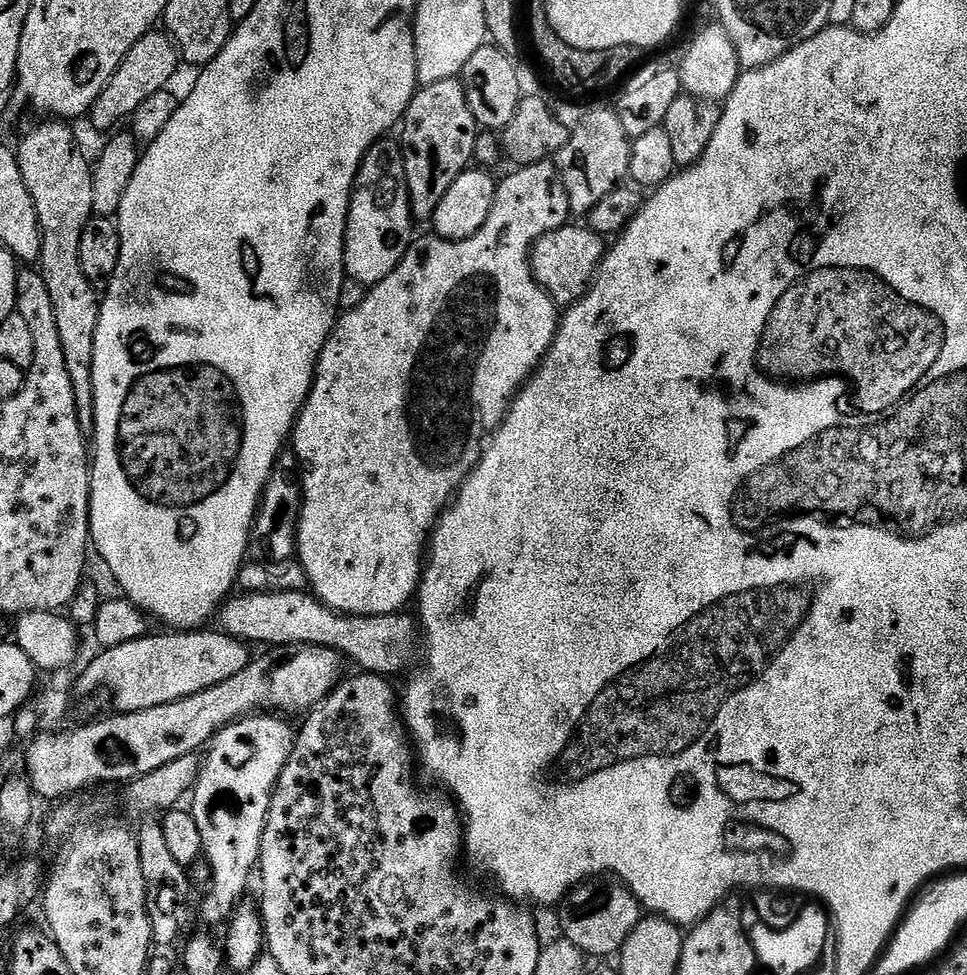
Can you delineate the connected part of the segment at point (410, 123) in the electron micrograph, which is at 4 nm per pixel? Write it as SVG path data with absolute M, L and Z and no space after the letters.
M446 80L429 88L421 87L408 107L402 121L404 128L404 144L402 143L402 168L406 173L406 183L414 205L414 212L424 222L431 221L436 213L438 202L446 198L446 190L454 186L454 182L473 163L472 155L476 152L476 116L466 103L465 93L456 80Z

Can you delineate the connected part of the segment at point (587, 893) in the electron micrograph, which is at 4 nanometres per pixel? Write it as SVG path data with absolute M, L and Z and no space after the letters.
M585 882L567 897L564 908L563 935L589 957L615 957L623 948L626 938L642 919L642 905L632 889L620 882Z

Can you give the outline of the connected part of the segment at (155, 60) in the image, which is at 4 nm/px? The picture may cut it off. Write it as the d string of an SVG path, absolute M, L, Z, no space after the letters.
M160 30L145 34L132 47L130 54L120 63L119 70L112 76L112 81L104 88L104 93L92 107L90 121L98 131L104 132L115 126L119 120L127 118L131 112L136 112L151 96L156 96L172 80L176 67L181 67L182 57L171 36Z

